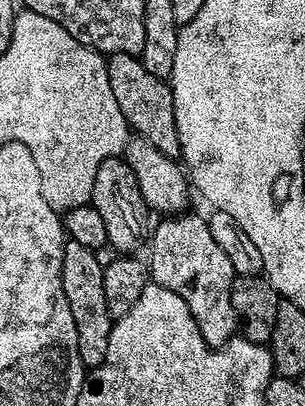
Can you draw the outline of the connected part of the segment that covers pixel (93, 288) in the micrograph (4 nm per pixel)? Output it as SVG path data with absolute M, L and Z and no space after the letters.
M67 239L64 242L61 285L65 289L73 321L77 325L77 349L81 353L83 366L87 369L100 367L105 361L105 353L109 353L109 333L113 322L109 305L105 305L104 264L99 263L99 257L85 245L77 245L77 241Z

